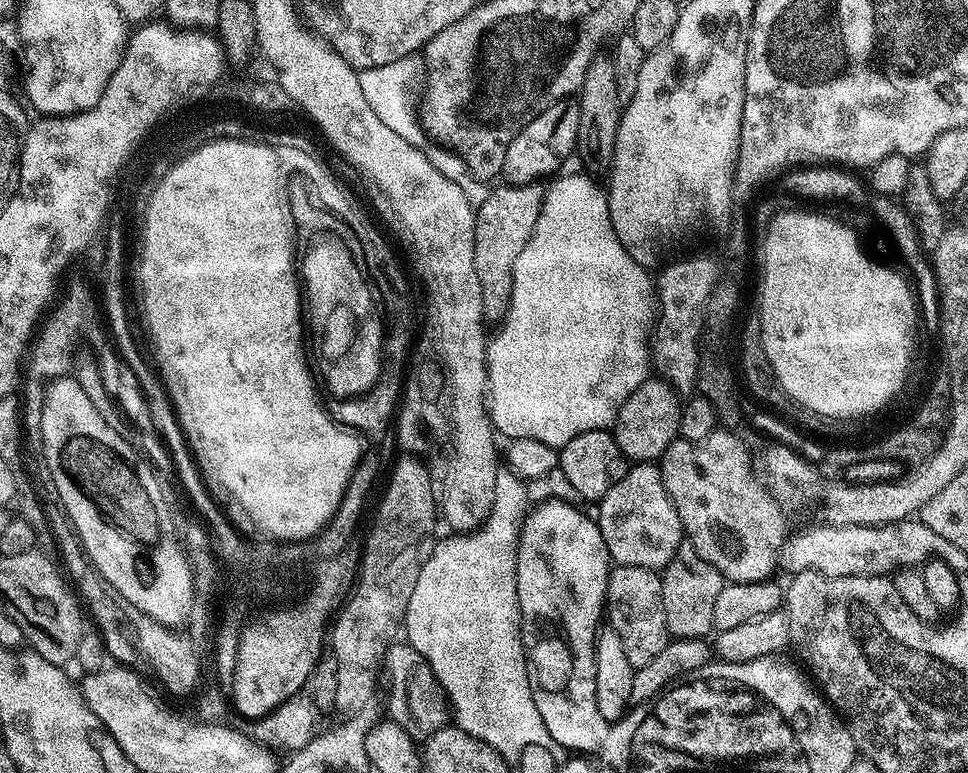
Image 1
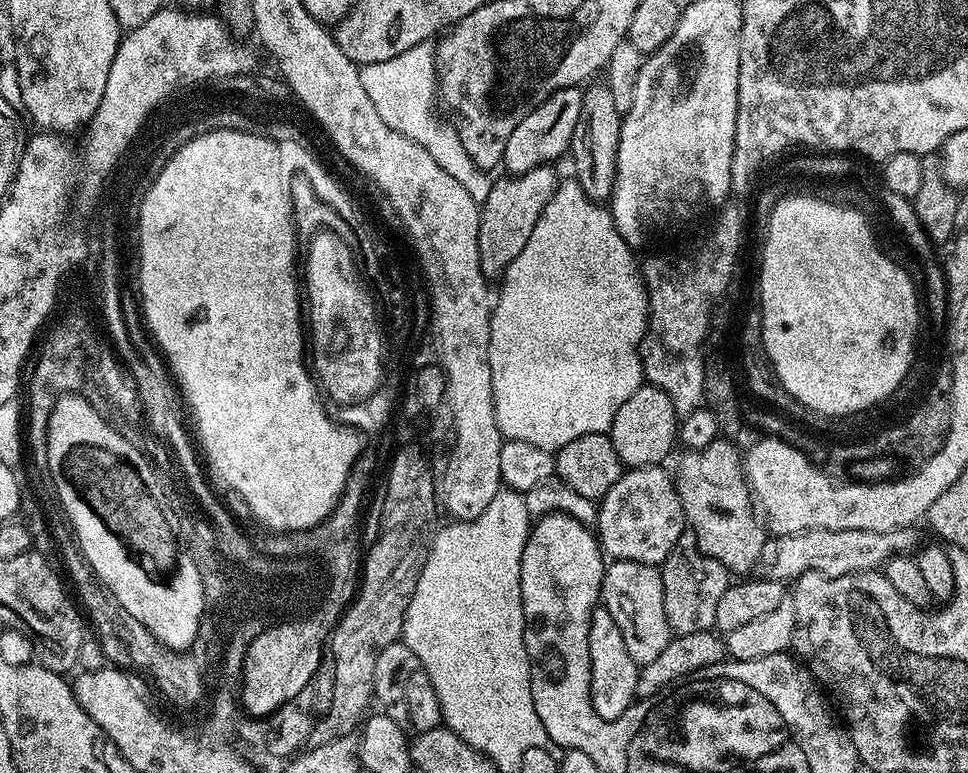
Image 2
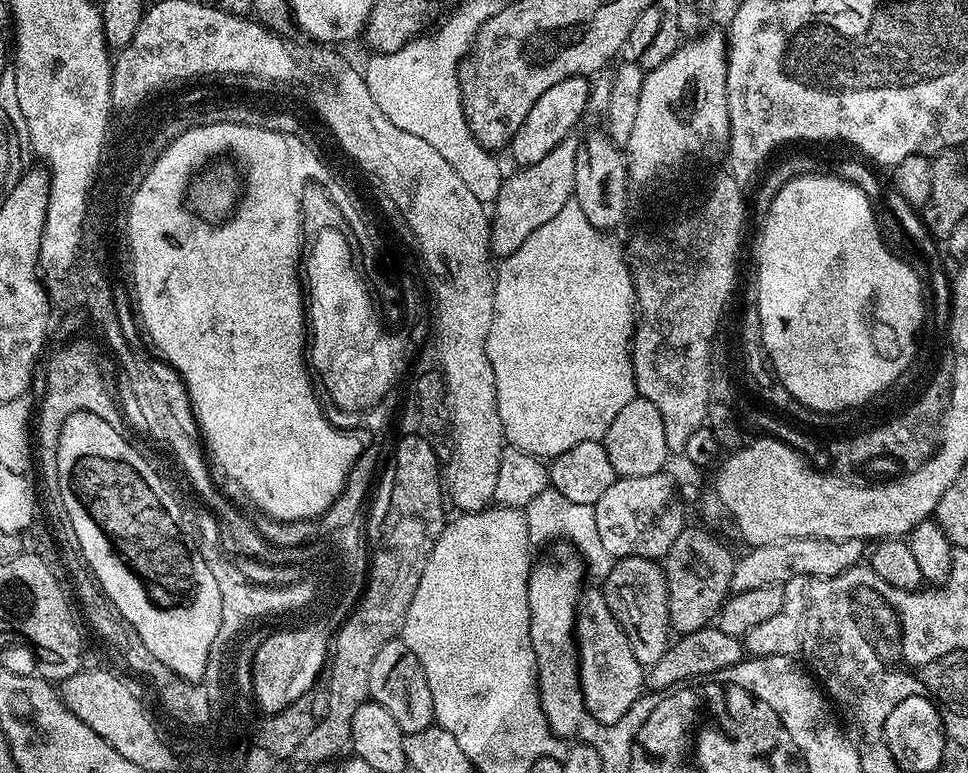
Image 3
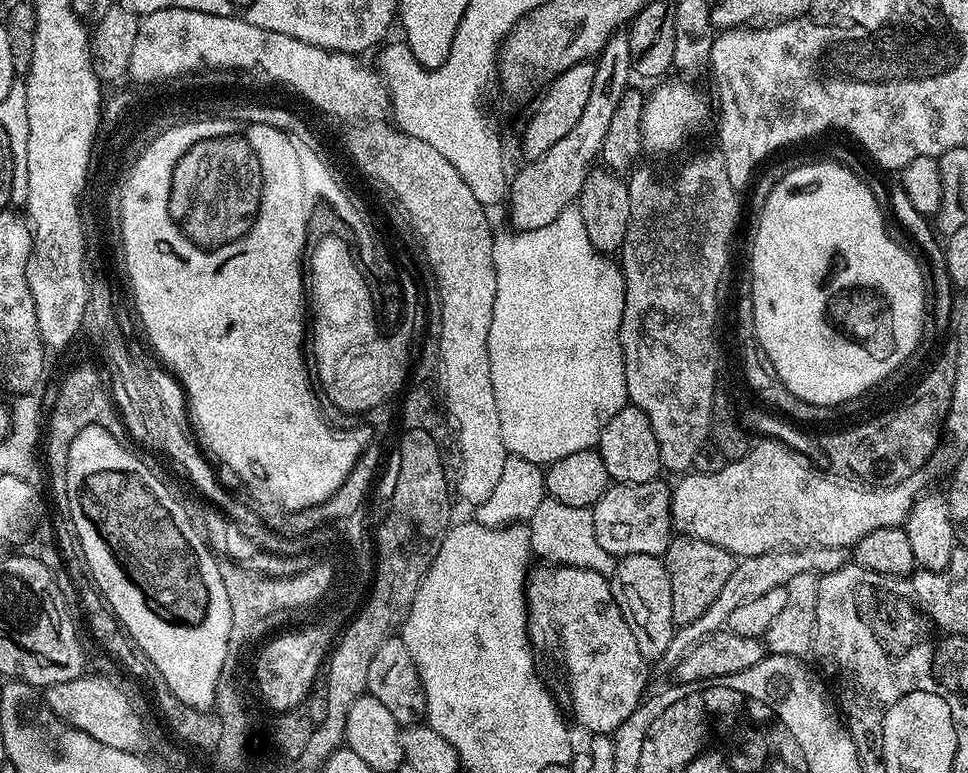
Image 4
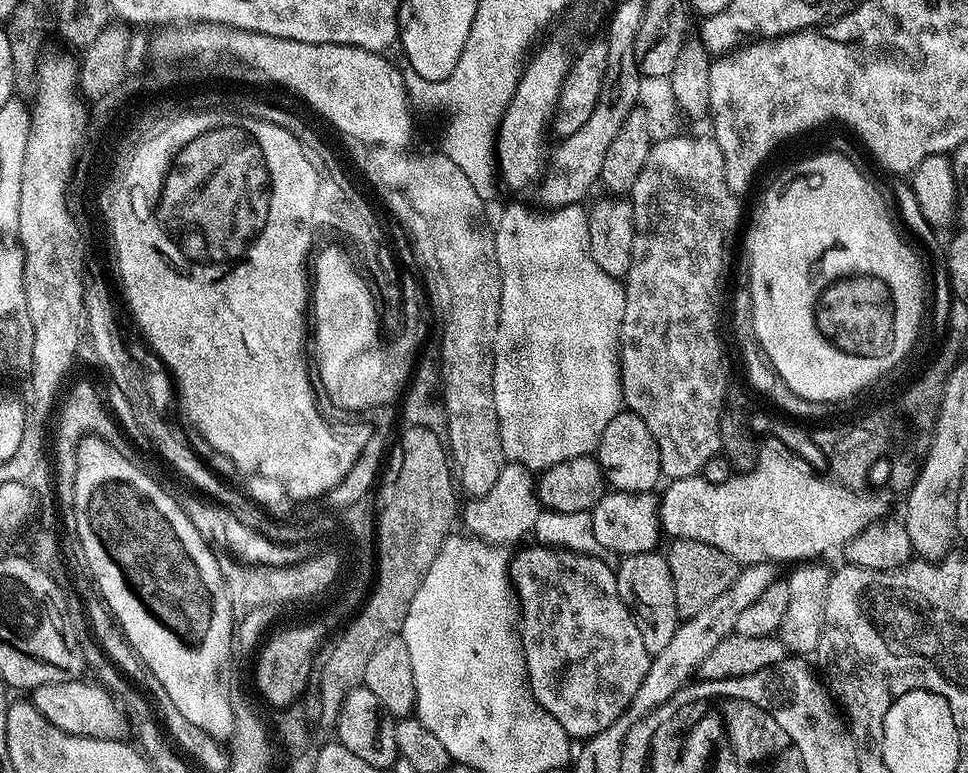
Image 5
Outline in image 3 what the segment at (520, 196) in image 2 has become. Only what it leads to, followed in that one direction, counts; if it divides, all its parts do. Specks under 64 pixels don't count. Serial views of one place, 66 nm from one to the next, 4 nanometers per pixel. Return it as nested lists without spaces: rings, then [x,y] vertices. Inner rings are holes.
[[[576,138],[566,139],[558,146],[554,146],[554,150],[550,150],[550,154],[546,154],[546,158],[542,158],[542,162],[517,167],[516,173],[509,180],[507,177],[501,183],[500,193],[490,208],[488,247],[493,257],[503,258],[514,254],[518,250],[518,246],[522,246],[522,242],[526,242],[526,238],[530,238],[530,234],[534,234],[534,230],[538,230],[538,226],[550,222],[550,218],[554,218],[554,214],[558,214],[558,210],[562,210],[562,206],[570,203],[576,190],[576,161],[581,152],[582,144],[579,139],[577,141]]]

